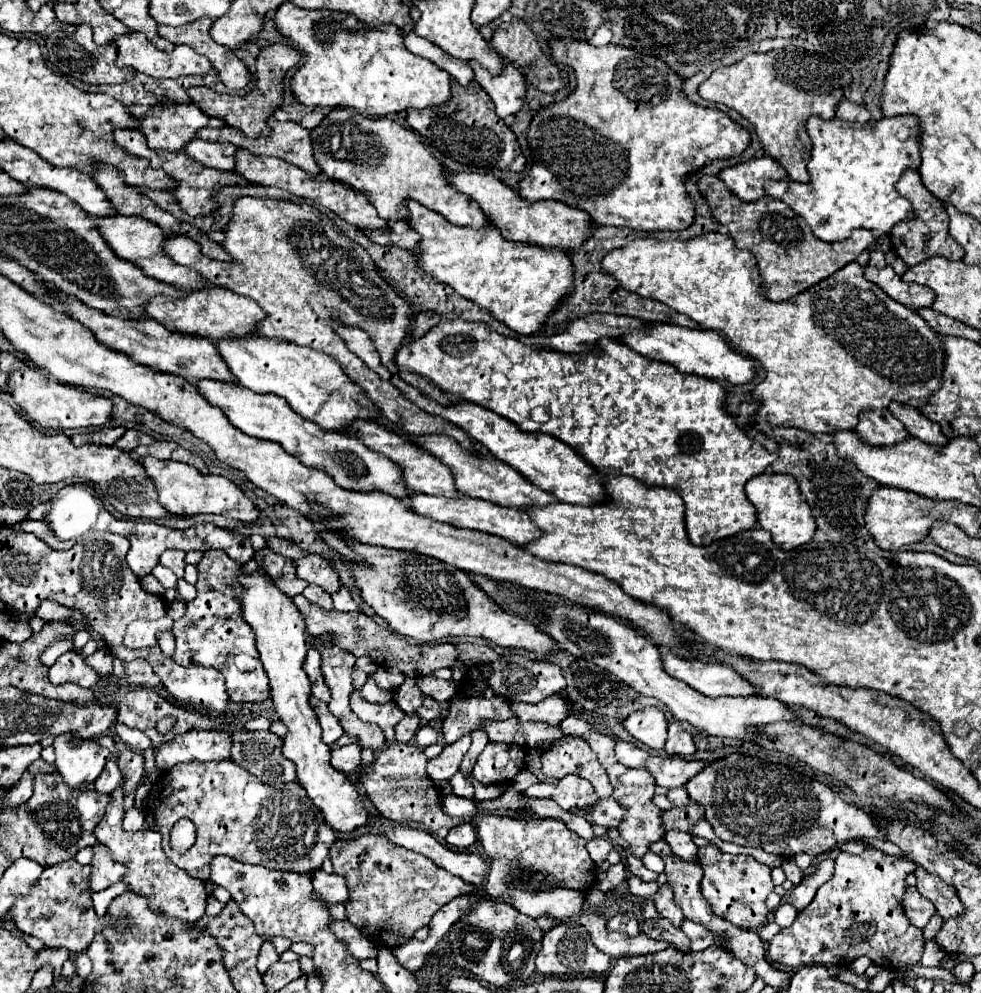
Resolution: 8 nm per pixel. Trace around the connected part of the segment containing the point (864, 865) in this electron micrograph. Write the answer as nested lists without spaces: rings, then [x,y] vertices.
[[[867,847],[861,855],[841,853],[835,859],[835,875],[817,891],[815,899],[799,911],[795,923],[787,929],[781,929],[771,941],[767,955],[771,961],[787,965],[791,969],[799,969],[805,965],[837,965],[847,967],[853,959],[865,955],[875,965],[891,971],[901,971],[909,965],[921,961],[921,953],[925,947],[923,931],[913,927],[901,909],[901,897],[905,893],[905,877],[913,873],[917,865],[907,855],[887,855],[879,849]]]

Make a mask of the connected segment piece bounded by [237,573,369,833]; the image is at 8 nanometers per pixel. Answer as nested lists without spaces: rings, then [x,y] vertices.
[[[241,575],[239,579],[243,585],[243,593],[241,593],[241,617],[249,623],[249,627],[255,633],[257,639],[257,651],[261,655],[261,663],[269,675],[269,683],[271,683],[271,699],[275,703],[275,711],[281,717],[281,721],[287,725],[289,733],[283,739],[283,755],[287,759],[291,759],[297,765],[297,777],[301,787],[307,791],[309,799],[321,809],[325,823],[335,829],[335,831],[355,831],[363,825],[367,825],[369,821],[369,811],[363,807],[361,799],[359,799],[359,791],[357,787],[347,779],[347,775],[343,775],[341,771],[333,769],[331,765],[331,747],[325,745],[321,741],[321,727],[319,721],[315,717],[315,711],[309,705],[309,695],[311,695],[311,681],[307,677],[307,673],[303,671],[303,661],[307,655],[307,635],[305,635],[305,621],[301,619],[301,613],[297,611],[297,605],[291,601],[291,597],[283,595],[283,591],[277,589],[277,585],[267,577],[267,575]]]

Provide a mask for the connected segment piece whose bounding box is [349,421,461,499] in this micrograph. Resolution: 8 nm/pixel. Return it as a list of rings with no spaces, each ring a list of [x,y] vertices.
[[[369,421],[353,423],[349,433],[359,437],[369,449],[373,449],[373,451],[389,457],[397,465],[401,465],[403,479],[405,479],[405,483],[407,483],[407,487],[411,491],[423,491],[425,495],[437,495],[437,497],[449,497],[449,499],[461,497],[461,493],[455,487],[455,479],[453,479],[451,469],[447,465],[443,465],[439,459],[435,459],[435,455],[431,455],[429,451],[417,447],[417,443],[409,441],[407,437],[403,437],[403,435],[395,433],[393,429],[387,429],[387,427],[379,425],[379,423],[369,423]]]

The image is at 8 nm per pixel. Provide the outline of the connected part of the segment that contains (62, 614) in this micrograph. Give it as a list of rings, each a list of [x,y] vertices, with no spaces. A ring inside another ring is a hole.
[[[45,601],[45,603],[41,603],[41,607],[37,609],[35,615],[41,617],[43,621],[47,621],[47,623],[51,623],[51,621],[63,621],[63,619],[75,619],[75,621],[83,623],[83,625],[91,631],[91,637],[93,637],[93,639],[97,639],[97,633],[95,633],[93,627],[83,619],[83,615],[81,615],[79,611],[73,611],[73,609],[61,607],[61,605],[53,603],[53,601]]]

